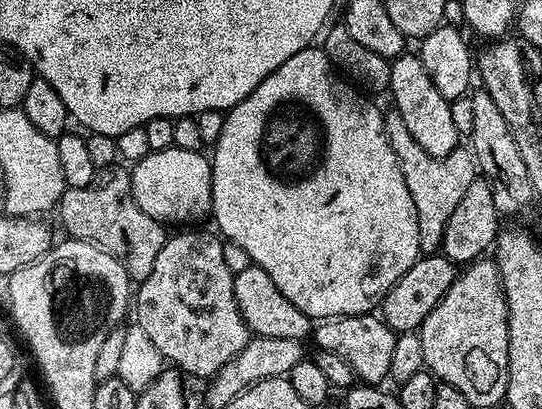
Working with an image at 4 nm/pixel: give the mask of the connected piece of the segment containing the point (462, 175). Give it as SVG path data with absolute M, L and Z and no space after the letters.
M395 109L389 110L384 116L384 132L388 134L390 149L394 149L394 157L398 157L406 189L410 189L410 201L414 201L421 252L439 252L440 242L446 233L446 221L450 221L454 209L458 209L458 201L462 201L466 189L470 189L470 181L478 178L476 160L471 150L463 146L455 147L446 157L430 157L430 153L426 153L426 149L422 149L422 145L418 145L418 141L410 137L406 121L402 121L402 117Z

